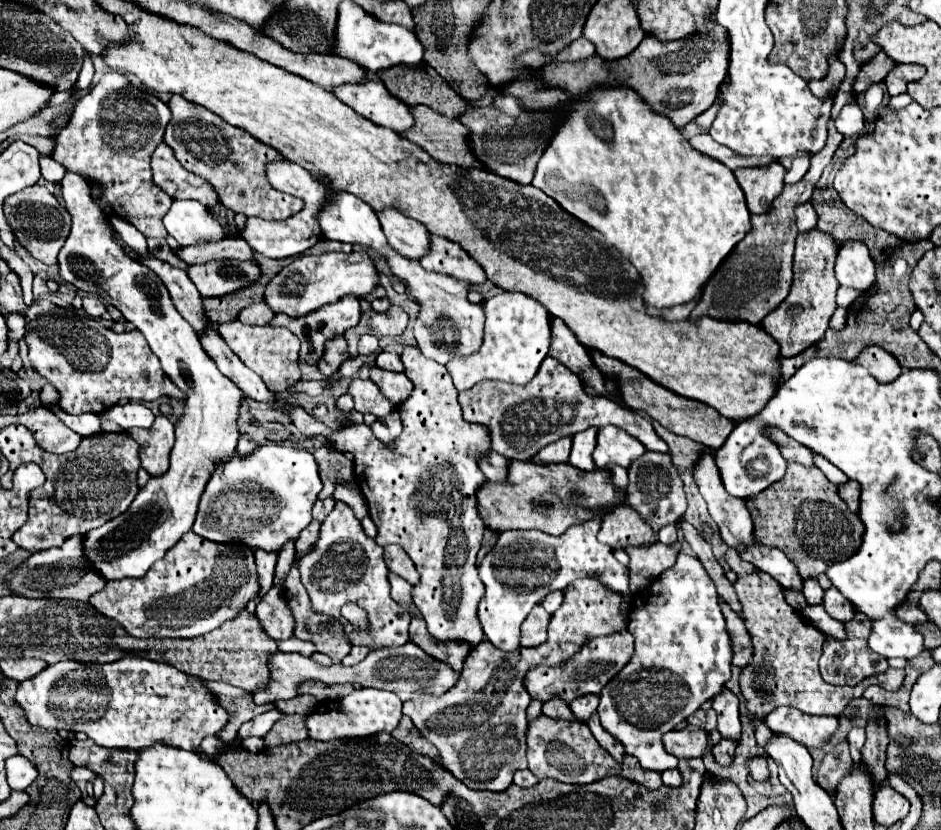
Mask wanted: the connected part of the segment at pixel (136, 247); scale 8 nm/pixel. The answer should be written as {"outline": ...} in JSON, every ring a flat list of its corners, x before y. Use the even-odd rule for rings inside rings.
{"outline":[[112,213,110,219,112,219,112,227,116,229,116,233,122,237,122,241,124,241,138,257,150,255,148,241,146,241,144,233,140,233,134,225,130,225,128,221,124,221,122,217,116,217,116,213]]}

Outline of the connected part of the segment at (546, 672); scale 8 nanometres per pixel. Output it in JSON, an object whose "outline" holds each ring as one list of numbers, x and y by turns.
{"outline":[[628,631,608,635,608,637,596,637,588,645,582,647,566,665,562,667,534,667,526,675,526,689,534,699,546,701,552,695,562,697,566,703,576,699,584,693,600,693,600,689,632,659,634,653,634,641]]}

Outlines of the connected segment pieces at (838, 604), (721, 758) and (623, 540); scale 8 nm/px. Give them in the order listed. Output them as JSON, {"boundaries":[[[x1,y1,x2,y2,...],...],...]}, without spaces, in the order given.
{"boundaries":[[[830,587,830,589,824,593,824,607,826,607,828,615,836,617,836,619,842,621,842,623,850,621,850,619,854,617,854,613,856,613,856,611,852,609,852,603,850,603,844,595,840,595,840,591,838,591,836,587]],[[722,739,716,747,714,747,714,757,718,759,720,765,728,765,732,761,732,755,734,755,734,749,736,749,736,741,728,741,728,739]],[[620,505,604,517,598,541,610,545,612,549,626,549,654,541,654,533,632,507]]]}

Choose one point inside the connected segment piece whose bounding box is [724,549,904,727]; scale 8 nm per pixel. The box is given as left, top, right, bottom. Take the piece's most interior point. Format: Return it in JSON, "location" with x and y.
{"location":[786,648]}

